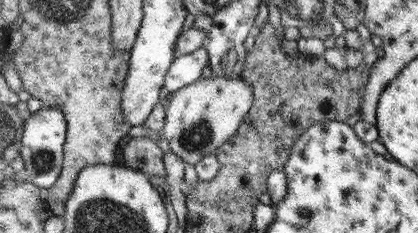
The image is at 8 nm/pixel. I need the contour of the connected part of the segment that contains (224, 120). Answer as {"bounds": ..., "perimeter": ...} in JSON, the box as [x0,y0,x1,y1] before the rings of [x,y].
{"bounds":[162,75,254,165],"perimeter":[[[212,75],[209,78],[201,78],[198,82],[177,91],[168,98],[167,123],[162,132],[167,139],[168,150],[181,154],[184,163],[192,165],[197,164],[207,154],[215,154],[215,150],[219,150],[219,146],[231,139],[246,120],[254,105],[254,97],[253,87],[243,80],[241,75],[235,78]]]}

